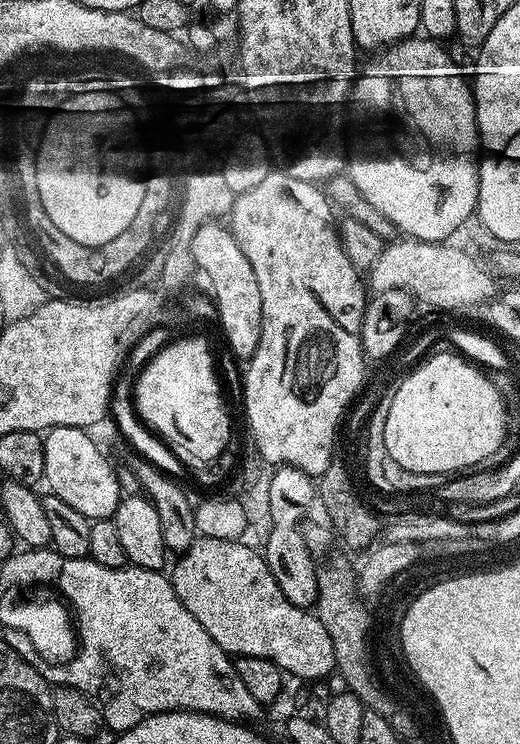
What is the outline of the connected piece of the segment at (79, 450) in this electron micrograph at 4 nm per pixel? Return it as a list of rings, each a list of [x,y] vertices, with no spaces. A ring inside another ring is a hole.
[[[53,428],[44,436],[44,453],[46,454],[46,470],[43,483],[48,484],[47,491],[51,495],[62,498],[66,506],[78,510],[88,520],[110,520],[115,517],[116,508],[120,505],[122,491],[120,492],[121,477],[116,475],[113,462],[107,460],[100,453],[100,448],[91,440],[89,433],[82,428]]]

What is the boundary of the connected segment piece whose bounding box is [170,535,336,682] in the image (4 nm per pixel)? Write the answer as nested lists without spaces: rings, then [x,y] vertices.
[[[197,535],[170,571],[182,606],[202,622],[202,630],[233,657],[273,660],[289,677],[320,682],[336,667],[334,642],[315,611],[294,605],[279,588],[265,557],[240,540]]]

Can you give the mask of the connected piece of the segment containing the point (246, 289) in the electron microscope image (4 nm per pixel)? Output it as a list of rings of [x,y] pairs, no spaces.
[[[209,222],[201,226],[194,236],[192,243],[192,258],[196,262],[197,269],[208,275],[208,284],[212,287],[210,296],[215,301],[218,325],[224,331],[224,340],[228,348],[236,356],[251,358],[260,341],[260,327],[262,326],[262,293],[258,291],[258,278],[254,278],[254,269],[250,267],[250,261],[246,254],[242,254],[242,246],[234,238],[231,227],[224,222]]]

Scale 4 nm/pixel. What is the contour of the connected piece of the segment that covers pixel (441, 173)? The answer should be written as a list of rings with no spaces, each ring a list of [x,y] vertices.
[[[409,38],[393,44],[383,54],[377,55],[373,64],[363,65],[362,71],[357,75],[352,90],[351,99],[356,100],[356,108],[360,111],[360,132],[364,137],[360,140],[360,156],[356,161],[351,161],[350,175],[354,186],[361,191],[362,197],[370,202],[375,209],[397,227],[400,234],[413,240],[431,240],[444,242],[463,226],[469,219],[473,219],[478,202],[478,190],[480,189],[480,162],[478,159],[478,133],[476,130],[476,101],[474,88],[471,83],[464,81],[460,68],[443,52],[441,45],[431,38]]]

